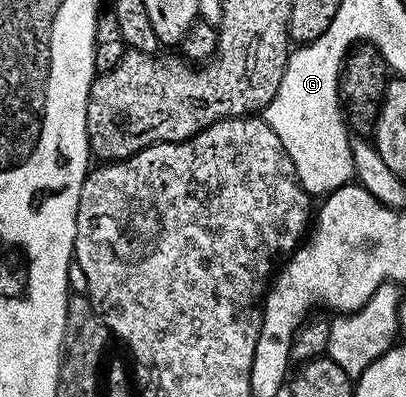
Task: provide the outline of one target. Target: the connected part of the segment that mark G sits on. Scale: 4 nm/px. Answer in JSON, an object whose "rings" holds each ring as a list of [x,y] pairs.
{"rings":[[[331,24],[321,34],[312,42],[302,43],[297,47],[294,47],[287,55],[285,72],[281,76],[281,83],[277,88],[277,93],[273,96],[272,102],[264,108],[263,119],[266,121],[267,125],[277,134],[277,138],[281,139],[281,144],[285,148],[286,153],[289,154],[290,160],[293,162],[295,174],[299,180],[299,184],[302,186],[308,195],[315,196],[315,194],[320,194],[320,196],[325,196],[329,192],[333,192],[336,189],[340,188],[341,185],[348,184],[352,181],[355,173],[355,164],[352,161],[352,148],[351,148],[351,132],[344,117],[344,111],[339,99],[339,82],[340,75],[343,70],[344,61],[349,52],[351,44],[348,44],[347,41],[342,40],[341,37],[337,36],[339,34],[339,28]]]}

